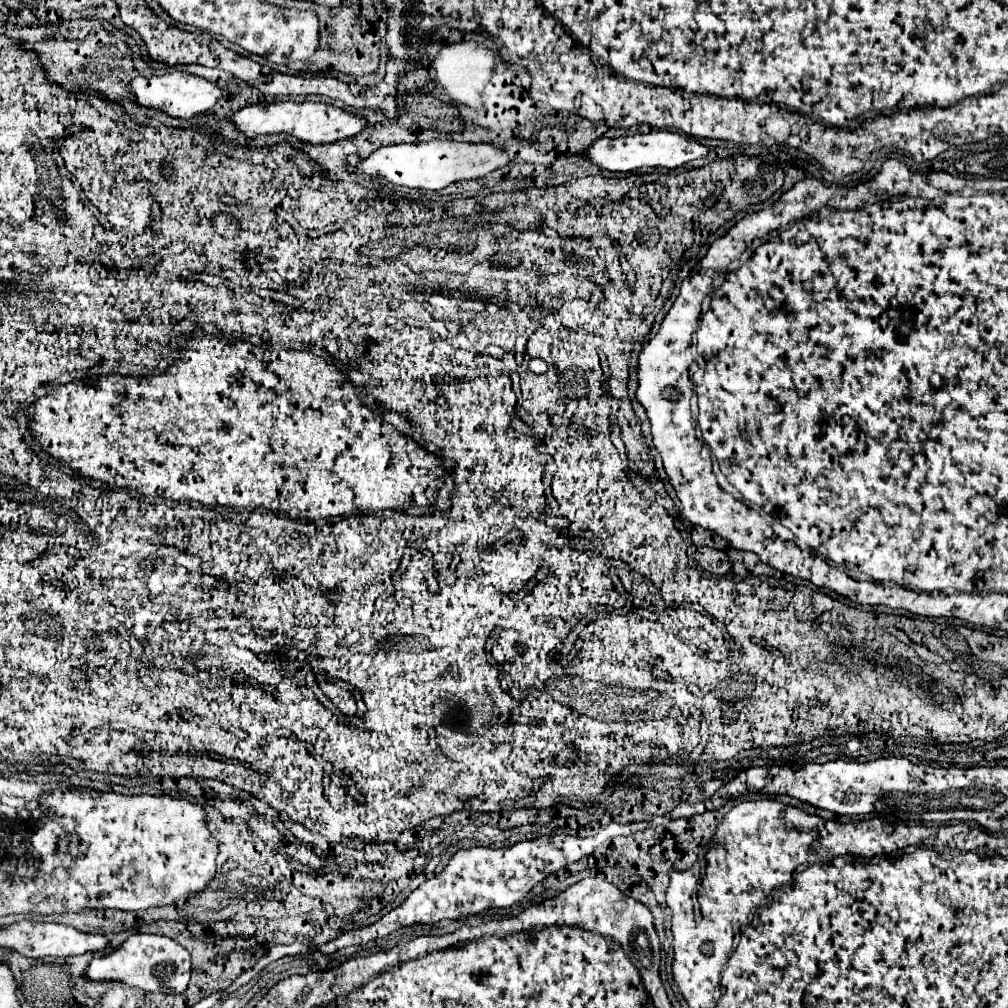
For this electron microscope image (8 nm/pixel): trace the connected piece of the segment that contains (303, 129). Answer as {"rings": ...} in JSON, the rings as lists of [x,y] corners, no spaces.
{"rings":[[[259,103],[259,105],[249,105],[239,109],[229,117],[229,121],[239,129],[239,133],[245,139],[255,139],[259,135],[277,135],[277,133],[287,133],[293,135],[305,143],[313,145],[327,145],[335,143],[341,139],[349,139],[357,133],[361,133],[367,127],[367,121],[361,117],[355,117],[335,105],[327,103]]]}

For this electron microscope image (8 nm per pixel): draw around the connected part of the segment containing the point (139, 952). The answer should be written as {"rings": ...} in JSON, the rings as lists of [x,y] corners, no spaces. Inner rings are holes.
{"rings":[[[129,935],[115,951],[95,957],[87,967],[87,977],[93,981],[119,981],[129,987],[139,987],[149,993],[183,993],[191,975],[191,957],[177,941],[163,935]]]}

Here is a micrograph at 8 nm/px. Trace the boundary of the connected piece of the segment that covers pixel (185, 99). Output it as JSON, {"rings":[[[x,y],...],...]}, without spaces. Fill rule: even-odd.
{"rings":[[[171,71],[161,77],[159,75],[135,77],[127,89],[139,107],[159,109],[175,119],[191,119],[199,113],[205,113],[209,107],[213,107],[213,103],[217,103],[217,99],[221,99],[221,89],[217,85],[209,83],[203,77],[197,77],[191,73],[179,73],[179,71]]]}

